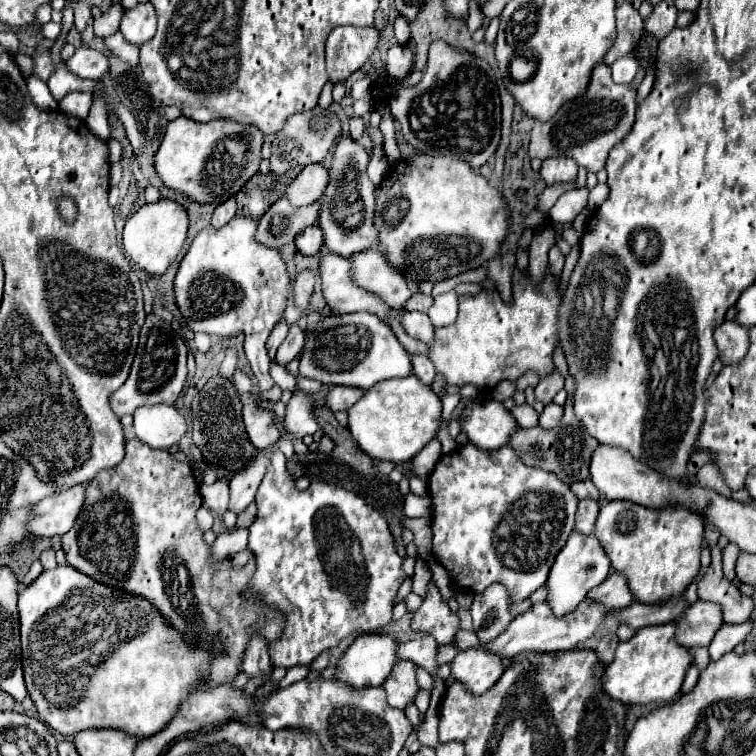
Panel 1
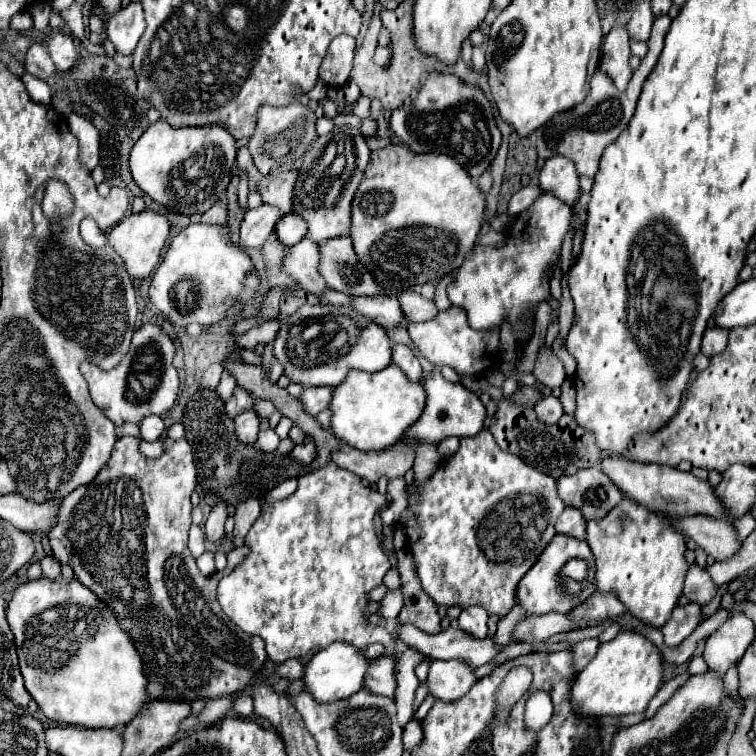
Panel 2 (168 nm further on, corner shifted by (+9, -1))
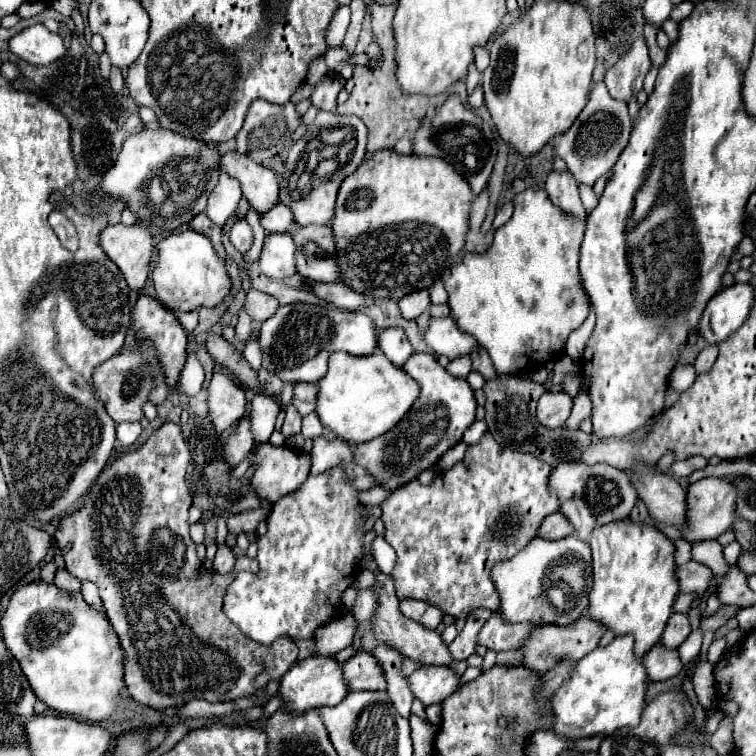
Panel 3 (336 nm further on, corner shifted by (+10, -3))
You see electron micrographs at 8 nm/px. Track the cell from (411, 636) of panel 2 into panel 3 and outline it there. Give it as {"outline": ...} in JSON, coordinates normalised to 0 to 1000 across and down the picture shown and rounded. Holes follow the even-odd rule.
{"outline":[[[497,757],[497,770],[489,775],[489,780],[492,780],[492,783],[497,786],[497,791],[500,791],[500,804],[497,804],[497,812],[495,812],[492,820],[489,820],[489,831],[492,831],[492,839],[495,839],[503,849],[508,849],[508,852],[524,857],[534,870],[542,870],[542,873],[548,873],[548,876],[553,876],[553,878],[558,878],[558,881],[561,881],[561,878],[595,881],[595,884],[601,884],[606,892],[614,892],[614,886],[619,884],[619,878],[616,878],[616,876],[598,876],[598,868],[595,868],[595,862],[593,862],[593,854],[587,852],[587,847],[582,844],[582,839],[579,839],[577,833],[566,833],[566,831],[556,828],[553,823],[537,817],[537,815],[529,810],[519,762],[513,762],[513,759],[508,759],[508,757]]]}

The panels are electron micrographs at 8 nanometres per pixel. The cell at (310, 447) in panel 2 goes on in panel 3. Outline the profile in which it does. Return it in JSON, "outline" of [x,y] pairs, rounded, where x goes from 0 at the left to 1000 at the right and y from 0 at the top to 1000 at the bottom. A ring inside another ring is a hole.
{"outline":[[[341,585],[341,587],[336,587],[333,616],[339,619],[339,624],[333,630],[333,643],[339,646],[339,653],[347,661],[365,664],[373,656],[394,648],[402,640],[402,635],[407,632],[407,624],[410,624],[410,603],[405,603],[389,593],[381,593],[381,590],[360,590],[357,585]]]}

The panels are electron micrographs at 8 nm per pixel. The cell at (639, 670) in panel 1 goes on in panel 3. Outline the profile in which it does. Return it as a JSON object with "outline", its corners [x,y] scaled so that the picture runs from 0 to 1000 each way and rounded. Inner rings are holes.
{"outline":[[[833,839],[815,841],[804,854],[786,857],[775,865],[743,907],[728,923],[733,947],[730,966],[749,976],[804,974],[825,960],[847,958],[854,923],[854,884],[836,862],[839,844]]]}

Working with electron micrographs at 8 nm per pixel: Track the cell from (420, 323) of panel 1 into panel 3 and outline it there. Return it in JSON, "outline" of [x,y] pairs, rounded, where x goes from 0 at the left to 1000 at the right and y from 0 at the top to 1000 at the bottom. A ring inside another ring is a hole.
{"outline":[[[413,373],[407,378],[407,384],[413,389],[418,389],[421,394],[442,402],[444,407],[452,407],[452,410],[474,410],[476,405],[481,405],[481,392],[476,392],[474,386],[463,384],[458,376],[452,373]]]}

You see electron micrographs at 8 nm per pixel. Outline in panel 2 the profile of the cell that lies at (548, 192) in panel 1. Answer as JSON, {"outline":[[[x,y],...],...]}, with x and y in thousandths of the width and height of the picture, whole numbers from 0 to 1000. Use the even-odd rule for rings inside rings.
{"outline":[[[694,246],[694,249],[689,249],[676,262],[676,267],[673,267],[673,283],[676,286],[684,286],[692,278],[697,278],[708,267],[708,262],[713,262],[713,257],[718,257],[718,251],[713,246]]]}

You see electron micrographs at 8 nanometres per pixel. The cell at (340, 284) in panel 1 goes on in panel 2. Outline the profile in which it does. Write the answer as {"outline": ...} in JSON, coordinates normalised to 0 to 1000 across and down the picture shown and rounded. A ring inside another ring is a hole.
{"outline":[[[401,315],[396,323],[380,328],[380,339],[374,341],[374,357],[409,389],[414,389],[422,399],[427,399],[427,389],[435,384],[430,370],[419,360],[419,349],[425,347],[419,323],[409,315]]]}

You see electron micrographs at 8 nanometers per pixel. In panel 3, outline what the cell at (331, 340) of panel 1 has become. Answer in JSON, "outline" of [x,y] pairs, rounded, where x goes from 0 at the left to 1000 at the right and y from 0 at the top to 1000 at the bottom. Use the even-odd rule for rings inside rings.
{"outline":[[[413,402],[368,405],[365,415],[344,429],[341,455],[347,463],[347,487],[365,495],[373,505],[421,505],[434,487],[434,471],[444,463],[487,471],[497,460],[492,423],[479,413],[450,413]]]}

